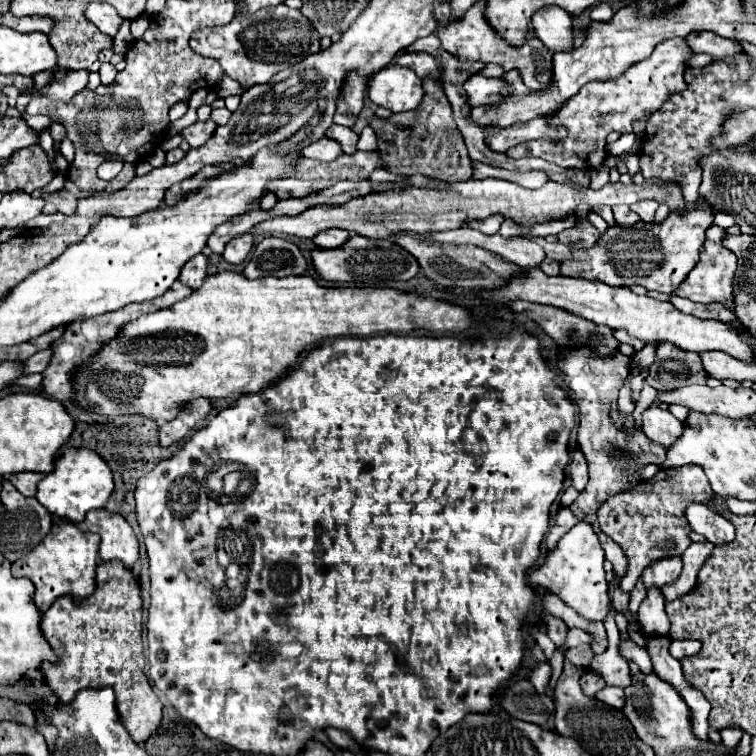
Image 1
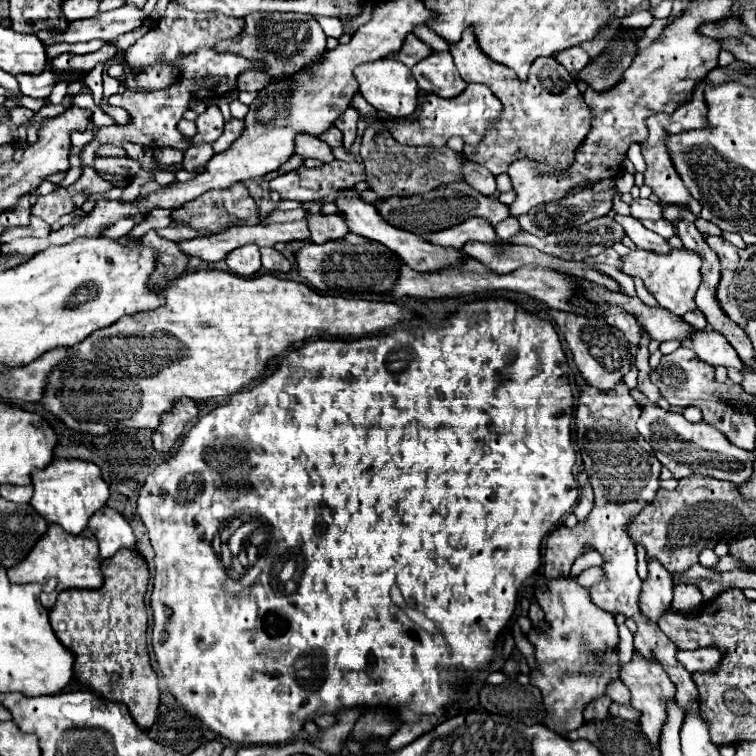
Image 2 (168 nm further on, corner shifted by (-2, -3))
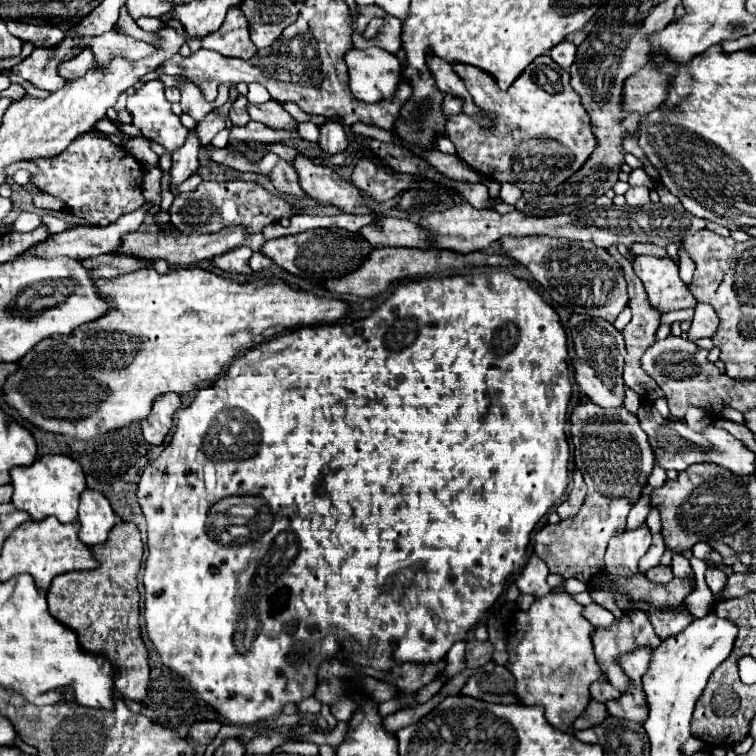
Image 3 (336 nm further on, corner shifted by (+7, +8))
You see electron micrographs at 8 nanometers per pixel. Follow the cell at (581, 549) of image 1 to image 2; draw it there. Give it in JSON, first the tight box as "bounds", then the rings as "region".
{"bounds":[528,577,620,735],"region":[[[560,577],[560,579],[550,579],[546,587],[536,587],[534,597],[538,599],[540,607],[544,609],[546,621],[550,623],[550,631],[536,631],[532,629],[528,633],[530,643],[536,647],[536,663],[538,667],[532,669],[532,679],[530,683],[536,685],[542,691],[544,697],[544,707],[546,707],[546,719],[544,725],[560,735],[566,735],[572,729],[578,729],[584,723],[582,711],[588,701],[604,695],[606,685],[616,679],[620,663],[616,655],[616,645],[618,645],[618,627],[614,623],[614,613],[610,611],[600,611],[588,595],[588,587],[582,587],[576,577]]]}

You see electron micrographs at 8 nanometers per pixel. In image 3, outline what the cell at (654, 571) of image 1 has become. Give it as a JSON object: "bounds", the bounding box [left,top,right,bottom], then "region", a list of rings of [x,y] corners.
{"bounds":[671,556,691,578],"region":[[[673,556],[671,568],[673,568],[673,574],[679,576],[679,578],[691,574],[691,564],[689,564],[689,560],[685,556]]]}

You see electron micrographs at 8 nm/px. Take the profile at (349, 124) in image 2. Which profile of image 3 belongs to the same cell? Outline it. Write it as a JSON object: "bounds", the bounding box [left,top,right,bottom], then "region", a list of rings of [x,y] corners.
{"bounds":[317,120,349,154],"region":[[[335,120],[327,122],[325,126],[321,126],[321,136],[319,136],[317,146],[325,154],[345,152],[349,148],[349,142],[347,142],[347,134],[345,134],[343,126],[339,122],[335,122]]]}

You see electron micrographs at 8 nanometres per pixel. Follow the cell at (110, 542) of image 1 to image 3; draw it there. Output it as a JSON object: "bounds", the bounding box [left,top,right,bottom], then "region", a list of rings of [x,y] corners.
{"bounds":[79,490,115,546],"region":[[[83,490],[79,504],[79,540],[87,546],[95,546],[107,540],[109,530],[115,526],[115,512],[109,500],[97,490]]]}

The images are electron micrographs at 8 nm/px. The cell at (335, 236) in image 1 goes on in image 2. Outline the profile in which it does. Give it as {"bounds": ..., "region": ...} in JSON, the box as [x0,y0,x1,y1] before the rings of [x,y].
{"bounds":[304,203,348,243],"region":[[[306,203],[304,209],[310,211],[306,217],[310,223],[310,233],[312,233],[312,243],[326,243],[334,239],[342,239],[348,233],[348,225],[344,223],[342,217],[338,215],[322,215],[320,213],[320,203]]]}

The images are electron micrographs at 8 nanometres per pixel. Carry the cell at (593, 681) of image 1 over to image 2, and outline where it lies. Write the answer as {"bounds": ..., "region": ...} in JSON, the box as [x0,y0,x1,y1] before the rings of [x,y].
{"bounds":[584,695,612,721],"region":[[[602,695],[600,699],[594,699],[592,703],[588,703],[588,707],[584,709],[584,719],[592,721],[592,719],[606,719],[608,717],[608,707],[610,707],[612,699],[608,699],[606,695]]]}

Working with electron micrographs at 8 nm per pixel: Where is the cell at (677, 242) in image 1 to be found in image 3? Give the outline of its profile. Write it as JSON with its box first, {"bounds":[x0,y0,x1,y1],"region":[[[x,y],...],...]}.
{"bounds":[633,256,697,314],"region":[[[637,256],[633,262],[635,274],[645,284],[649,304],[667,314],[673,310],[693,308],[697,300],[691,296],[689,288],[679,278],[679,268],[669,258],[655,256]]]}

